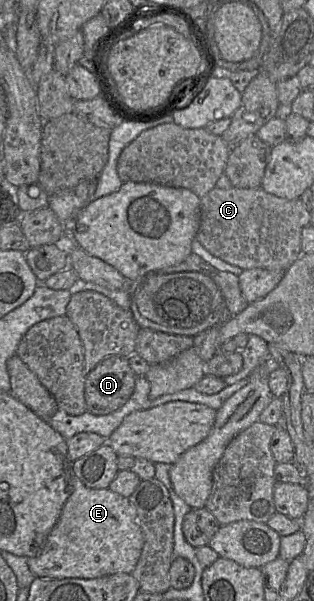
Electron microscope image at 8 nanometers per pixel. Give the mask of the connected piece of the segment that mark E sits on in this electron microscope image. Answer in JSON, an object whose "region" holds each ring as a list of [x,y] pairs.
{"region":[[[73,474],[71,493],[58,521],[39,554],[29,557],[27,564],[31,572],[40,578],[95,579],[117,573],[132,573],[143,545],[143,532],[129,499],[108,488],[88,488]]]}

